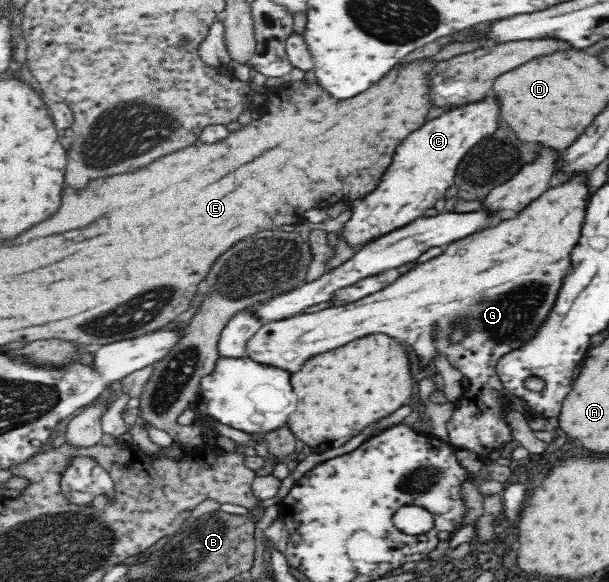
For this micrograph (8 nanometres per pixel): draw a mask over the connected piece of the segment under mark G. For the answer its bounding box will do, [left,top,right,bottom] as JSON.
[246,173,591,460]

